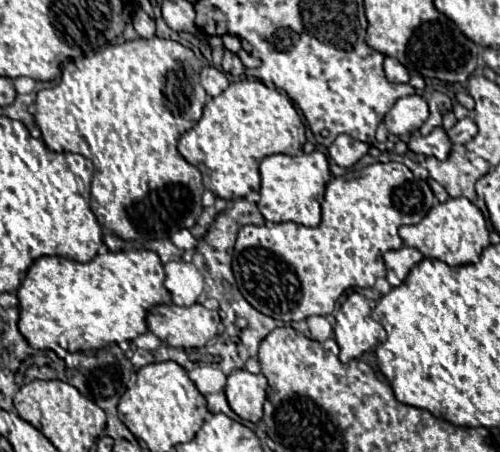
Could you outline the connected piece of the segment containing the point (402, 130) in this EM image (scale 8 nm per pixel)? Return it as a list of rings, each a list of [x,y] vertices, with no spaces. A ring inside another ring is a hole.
[[[409,95],[409,97],[401,97],[393,109],[385,115],[385,127],[397,135],[397,137],[405,137],[415,133],[429,117],[429,107],[427,101],[421,95]]]

